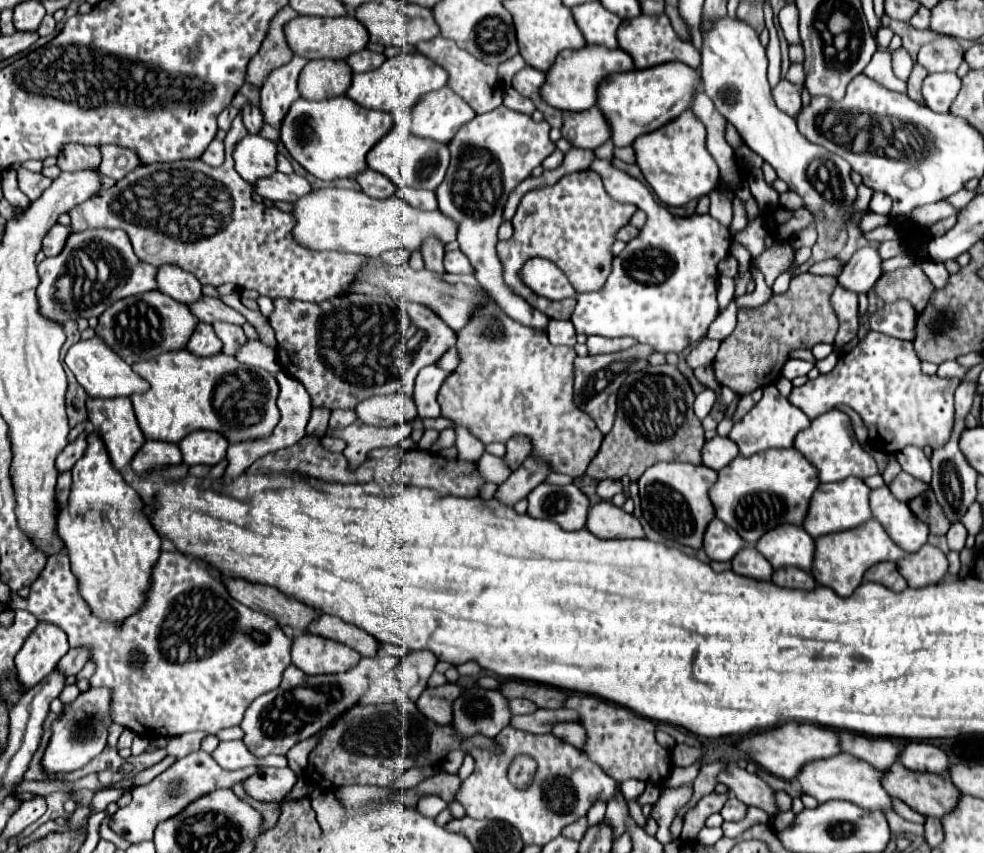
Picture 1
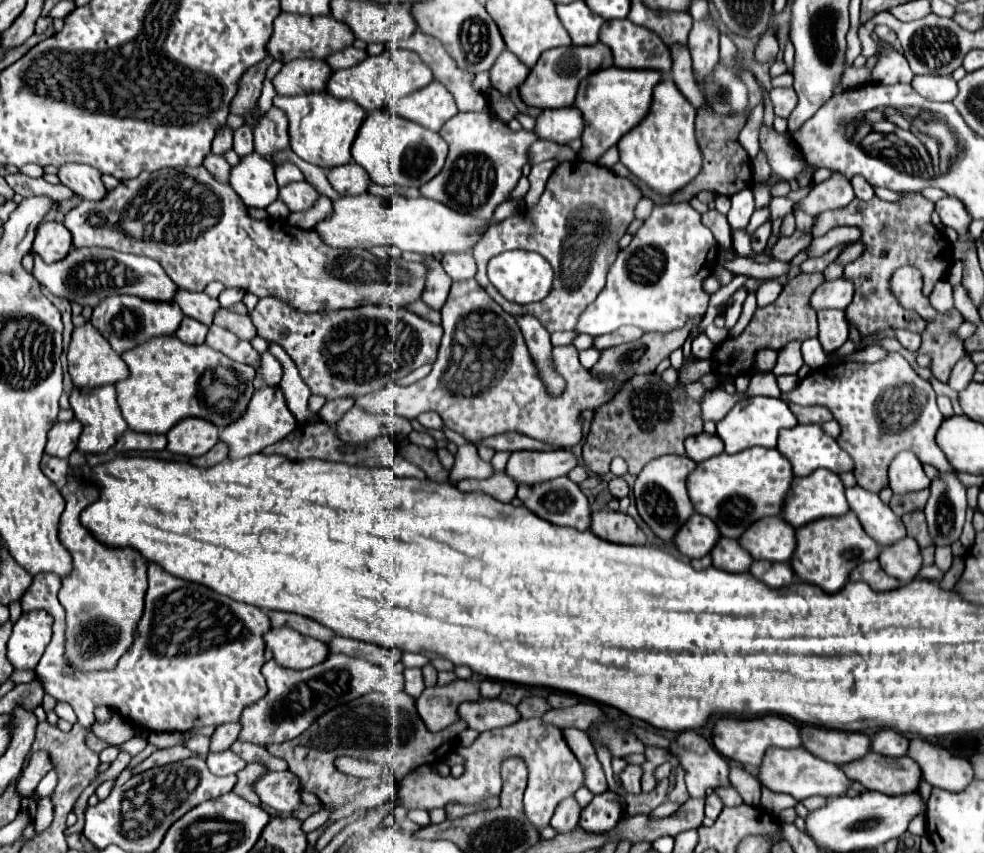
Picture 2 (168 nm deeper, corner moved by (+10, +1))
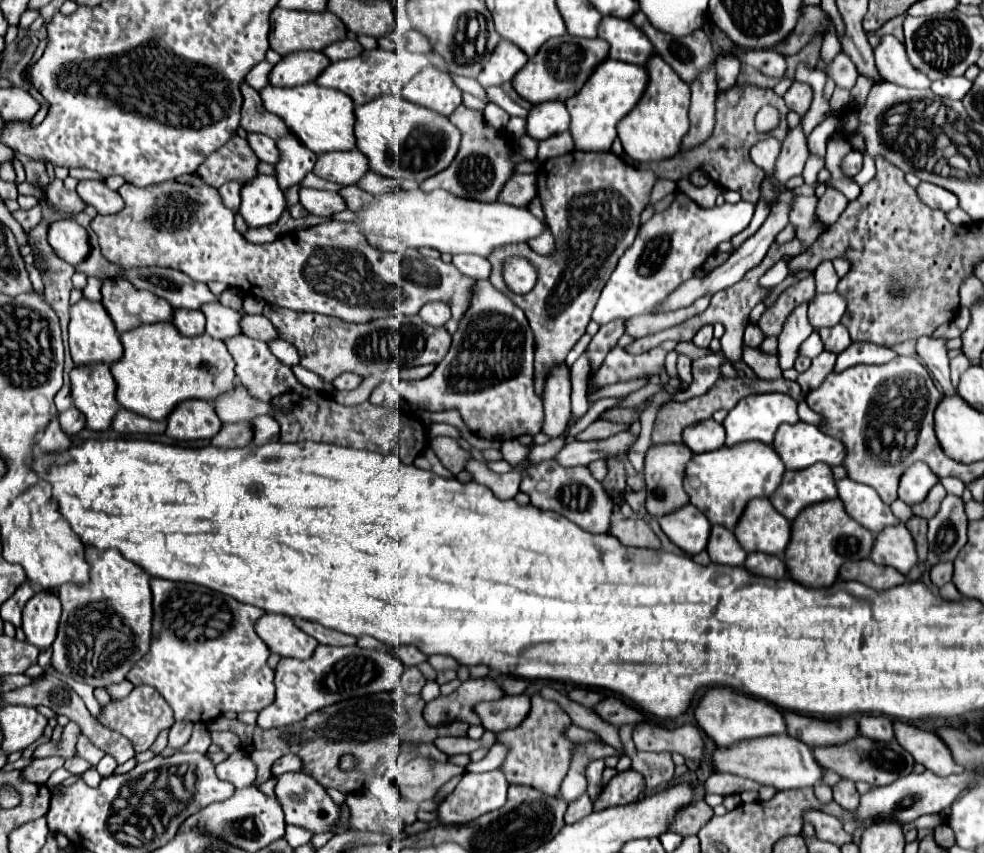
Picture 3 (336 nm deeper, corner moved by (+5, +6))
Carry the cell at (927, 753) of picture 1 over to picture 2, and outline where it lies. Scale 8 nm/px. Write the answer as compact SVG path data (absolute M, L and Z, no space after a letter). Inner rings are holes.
M878 732L872 738L872 750L882 756L892 756L892 758L906 756L908 746L910 746L910 740L906 736L900 736L898 732Z

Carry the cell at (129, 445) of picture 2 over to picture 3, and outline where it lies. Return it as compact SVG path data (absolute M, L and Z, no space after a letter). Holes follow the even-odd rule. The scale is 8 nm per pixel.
M123 407L117 411L117 415L113 419L113 431L117 431L117 433L163 433L165 427L167 427L165 421L145 419Z

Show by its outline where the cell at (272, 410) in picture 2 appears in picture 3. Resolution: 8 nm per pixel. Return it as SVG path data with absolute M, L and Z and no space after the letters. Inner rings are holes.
M261 415L253 419L253 431L255 431L253 439L257 445L279 441L279 423L271 415Z

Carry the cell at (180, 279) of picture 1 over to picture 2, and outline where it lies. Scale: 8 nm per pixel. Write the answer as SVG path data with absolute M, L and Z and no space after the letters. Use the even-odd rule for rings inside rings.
M178 288L176 290L176 296L174 296L174 302L182 308L182 312L190 318L196 318L204 324L212 324L212 318L216 314L216 310L220 308L218 300L206 296L204 292L190 292L190 290L184 290L184 288Z

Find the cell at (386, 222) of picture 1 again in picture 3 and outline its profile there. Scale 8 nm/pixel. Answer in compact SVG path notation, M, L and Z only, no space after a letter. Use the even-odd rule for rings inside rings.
M421 189L415 191L395 191L381 195L379 201L371 203L367 209L359 211L359 229L361 233L375 233L375 235L387 235L401 239L403 243L409 243L409 247L431 247L439 253L459 255L459 253L471 253L489 257L497 247L509 245L509 243L527 243L529 239L539 237L545 231L545 223L537 219L527 207L515 207L509 203L493 201L473 201L463 199L457 195L451 195L447 191L431 191L425 193Z

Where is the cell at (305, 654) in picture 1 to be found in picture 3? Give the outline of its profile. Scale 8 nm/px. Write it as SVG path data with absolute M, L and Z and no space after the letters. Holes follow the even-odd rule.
M263 615L255 623L257 635L265 645L281 657L307 659L319 645L311 635L303 633L291 619L285 615Z

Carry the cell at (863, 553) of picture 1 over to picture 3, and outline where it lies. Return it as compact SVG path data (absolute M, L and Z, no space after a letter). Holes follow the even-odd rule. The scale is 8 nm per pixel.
M831 499L825 503L817 503L815 507L805 507L791 521L791 539L785 549L785 567L789 577L797 583L813 589L831 587L837 579L837 571L845 561L861 561L869 557L873 549L875 535L861 527L855 519L847 515L843 503L839 499Z

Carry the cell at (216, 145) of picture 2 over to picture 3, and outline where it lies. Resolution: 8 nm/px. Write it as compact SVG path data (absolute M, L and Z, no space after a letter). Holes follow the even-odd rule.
M235 137L229 141L229 145L221 147L221 151L215 151L211 157L207 157L195 173L203 183L219 189L227 181L239 181L241 185L247 185L259 175L257 165L259 157L249 143L241 137Z

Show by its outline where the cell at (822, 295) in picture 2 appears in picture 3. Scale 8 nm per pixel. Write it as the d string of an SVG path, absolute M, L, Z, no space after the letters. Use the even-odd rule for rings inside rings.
M825 293L825 295L815 295L809 303L809 325L813 331L819 331L823 327L835 327L843 313L845 313L845 299L835 293Z

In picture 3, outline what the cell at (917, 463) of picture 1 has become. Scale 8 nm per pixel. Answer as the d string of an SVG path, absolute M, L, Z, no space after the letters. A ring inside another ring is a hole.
M915 463L901 477L901 483L899 483L899 499L905 501L907 505L921 503L927 497L929 489L937 481L939 481L937 475L933 475L933 471L929 471L929 467L925 463Z

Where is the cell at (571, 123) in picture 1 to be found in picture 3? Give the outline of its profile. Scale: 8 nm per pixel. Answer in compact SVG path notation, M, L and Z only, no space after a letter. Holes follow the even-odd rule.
M547 101L533 105L525 117L525 131L529 137L543 141L551 135L563 133L569 129L569 113L565 103L561 101Z

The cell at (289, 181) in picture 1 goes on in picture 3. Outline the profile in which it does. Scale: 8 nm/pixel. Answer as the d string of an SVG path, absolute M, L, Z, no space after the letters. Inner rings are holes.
M299 189L299 203L313 215L331 217L335 213L345 211L345 199L333 191L319 191L319 189Z

